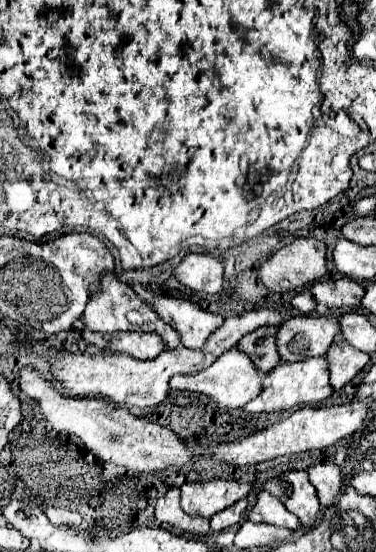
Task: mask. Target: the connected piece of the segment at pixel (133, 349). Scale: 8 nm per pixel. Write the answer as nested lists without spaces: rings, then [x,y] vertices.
[[[84,329],[82,331],[82,339],[98,349],[108,349],[114,353],[126,353],[134,359],[154,359],[158,357],[162,351],[166,351],[166,347],[162,345],[162,339],[158,339],[156,333],[138,333],[138,331],[130,331],[130,333],[94,333]]]

